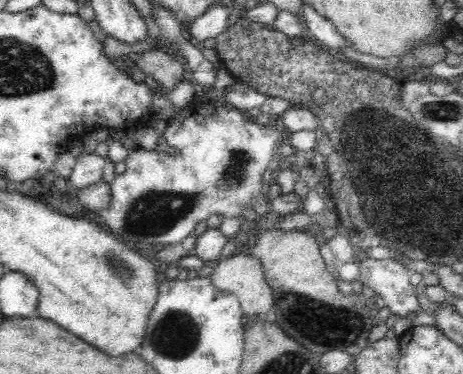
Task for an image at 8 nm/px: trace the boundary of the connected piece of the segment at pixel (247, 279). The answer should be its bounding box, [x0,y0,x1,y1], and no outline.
[212,245,271,322]

